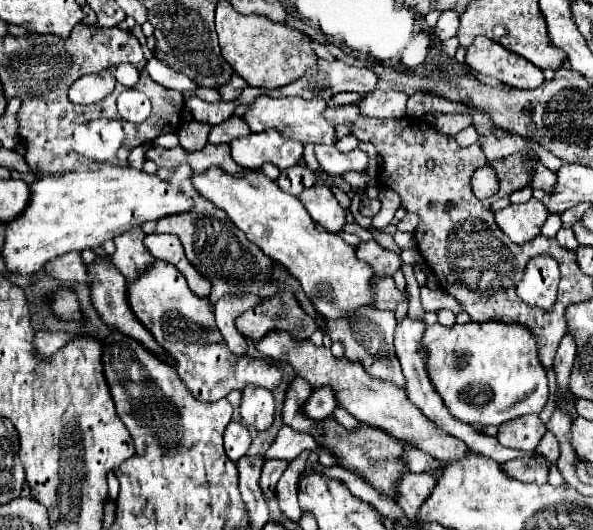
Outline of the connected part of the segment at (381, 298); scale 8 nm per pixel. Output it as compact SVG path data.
M375 278L375 288L377 288L377 300L375 308L379 310L395 310L395 306L403 300L409 300L407 290L399 290L393 282L393 278Z

